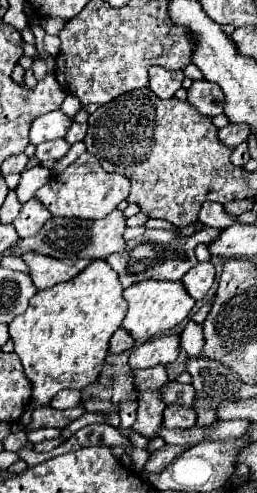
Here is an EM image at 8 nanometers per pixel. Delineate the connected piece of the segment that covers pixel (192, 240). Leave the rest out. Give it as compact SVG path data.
M206 228L204 232L198 232L188 238L178 238L168 230L146 230L142 236L128 240L128 246L124 252L110 254L106 262L118 272L120 284L124 288L130 288L132 284L138 284L142 280L180 280L194 264L198 264L198 258L194 254L194 248L198 242L208 242L216 239L220 230Z

